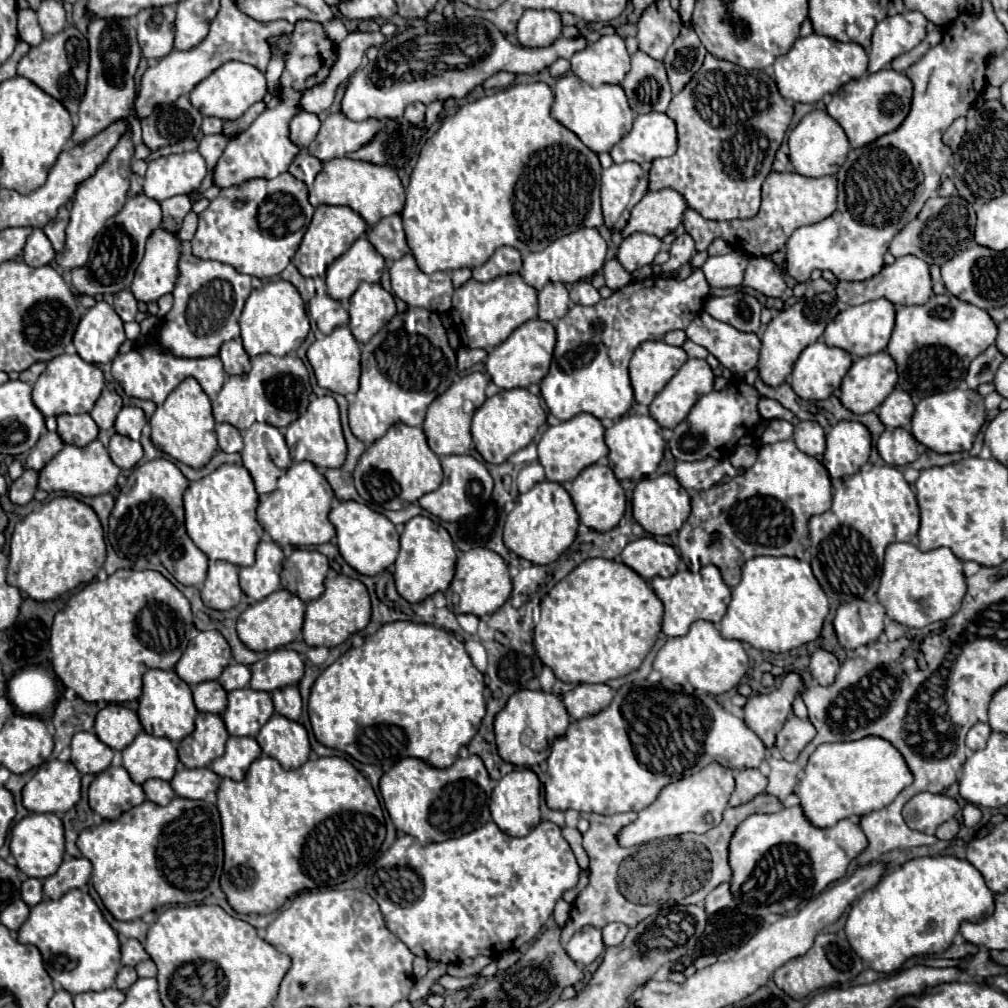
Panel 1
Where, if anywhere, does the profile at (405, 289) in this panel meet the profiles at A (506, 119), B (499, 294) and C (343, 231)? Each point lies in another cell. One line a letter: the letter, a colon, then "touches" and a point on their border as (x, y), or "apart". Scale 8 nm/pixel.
A: touches (426, 272)
B: touches (451, 300)
C: apart

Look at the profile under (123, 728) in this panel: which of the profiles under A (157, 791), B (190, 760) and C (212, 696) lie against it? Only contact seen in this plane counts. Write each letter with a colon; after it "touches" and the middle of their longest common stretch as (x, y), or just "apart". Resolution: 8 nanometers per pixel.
A: apart
B: apart
C: apart

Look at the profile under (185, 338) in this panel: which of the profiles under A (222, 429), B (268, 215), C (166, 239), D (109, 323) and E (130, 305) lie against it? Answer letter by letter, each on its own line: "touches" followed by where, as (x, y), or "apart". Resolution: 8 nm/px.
A: apart
B: touches (220, 262)
C: touches (177, 269)
D: apart
E: apart

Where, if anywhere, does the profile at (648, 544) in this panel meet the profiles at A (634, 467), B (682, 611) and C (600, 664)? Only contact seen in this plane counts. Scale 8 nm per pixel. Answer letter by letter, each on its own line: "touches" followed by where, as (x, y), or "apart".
A: apart
B: touches (663, 576)
C: touches (633, 570)

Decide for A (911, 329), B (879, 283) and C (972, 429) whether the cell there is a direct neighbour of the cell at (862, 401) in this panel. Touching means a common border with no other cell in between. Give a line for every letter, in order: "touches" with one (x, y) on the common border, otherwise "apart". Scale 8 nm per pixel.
A: touches (895, 366)
B: apart
C: apart

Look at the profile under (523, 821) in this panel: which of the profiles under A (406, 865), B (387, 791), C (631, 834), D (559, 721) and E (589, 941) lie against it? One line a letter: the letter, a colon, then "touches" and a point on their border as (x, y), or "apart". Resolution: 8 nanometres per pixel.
A: touches (512, 835)
B: touches (489, 802)
C: apart
D: touches (523, 767)
E: apart

